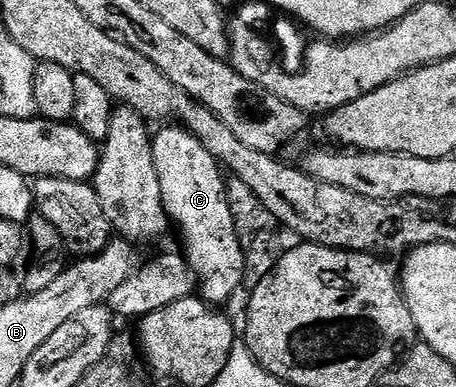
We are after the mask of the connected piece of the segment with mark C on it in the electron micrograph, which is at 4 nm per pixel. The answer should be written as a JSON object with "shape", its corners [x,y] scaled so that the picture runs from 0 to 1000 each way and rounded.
{"shape":[[[373,318],[349,333],[355,336],[349,344],[344,336],[333,354],[333,411],[342,421],[342,452],[351,452],[355,532],[379,589],[384,581],[399,610],[397,641],[421,700],[434,713],[432,755],[445,778],[471,793],[487,793],[487,786],[539,726],[539,672],[526,638],[526,618],[518,618],[518,576],[509,576],[504,517],[496,512],[500,468],[498,460],[487,460],[489,429],[430,349],[421,349],[397,323]]]}

